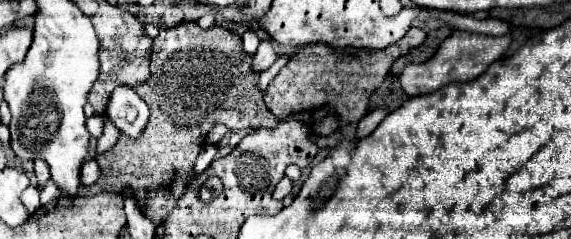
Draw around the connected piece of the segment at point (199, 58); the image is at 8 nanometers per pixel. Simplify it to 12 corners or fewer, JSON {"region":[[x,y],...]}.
{"region":[[161,27],[137,139],[81,195],[165,221],[209,129],[273,129],[235,31]]}

